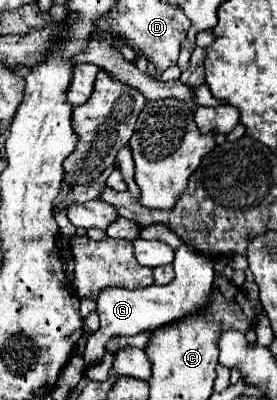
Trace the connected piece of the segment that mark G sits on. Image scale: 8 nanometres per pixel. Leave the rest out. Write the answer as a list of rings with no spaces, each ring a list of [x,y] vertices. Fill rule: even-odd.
[[[182,244],[176,250],[174,270],[176,278],[166,286],[152,284],[140,290],[104,288],[104,292],[100,292],[100,298],[96,298],[96,312],[100,316],[100,328],[106,332],[106,340],[112,336],[134,336],[138,332],[150,332],[154,328],[172,324],[182,316],[193,315],[206,305],[214,280],[212,260]]]

